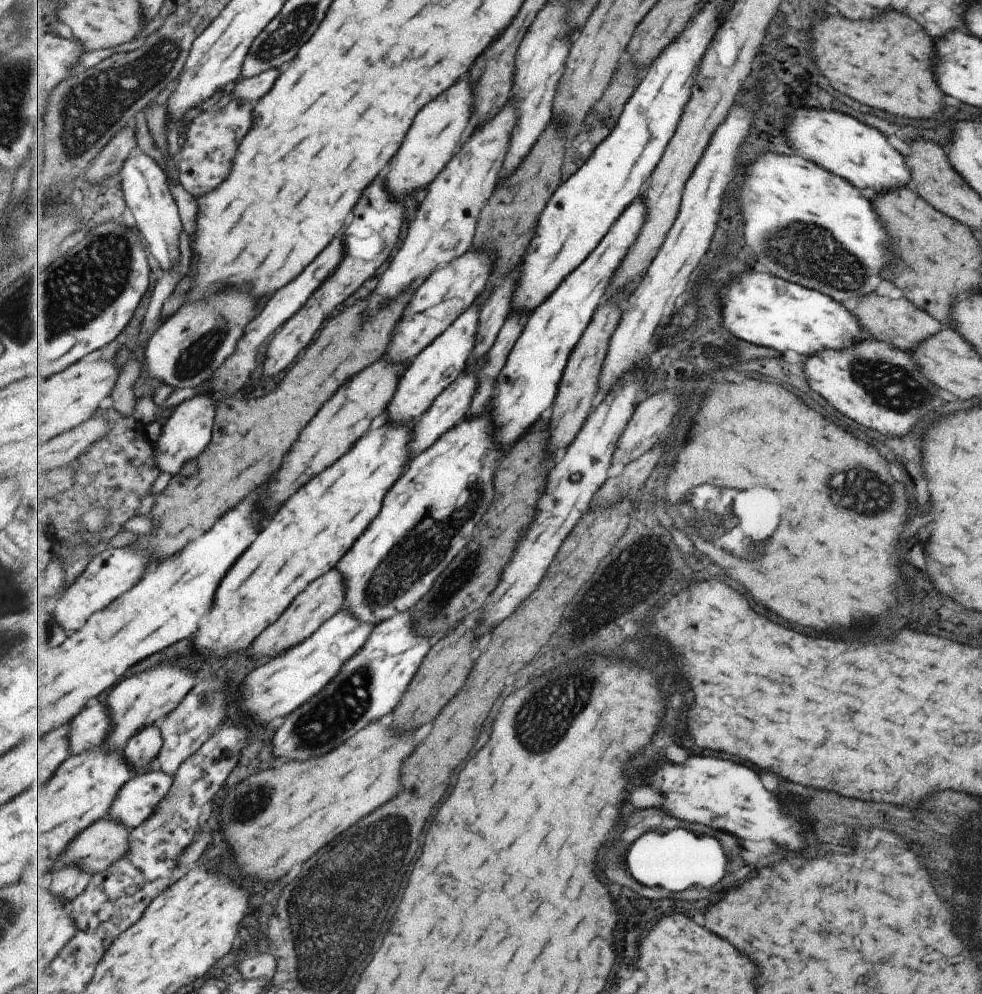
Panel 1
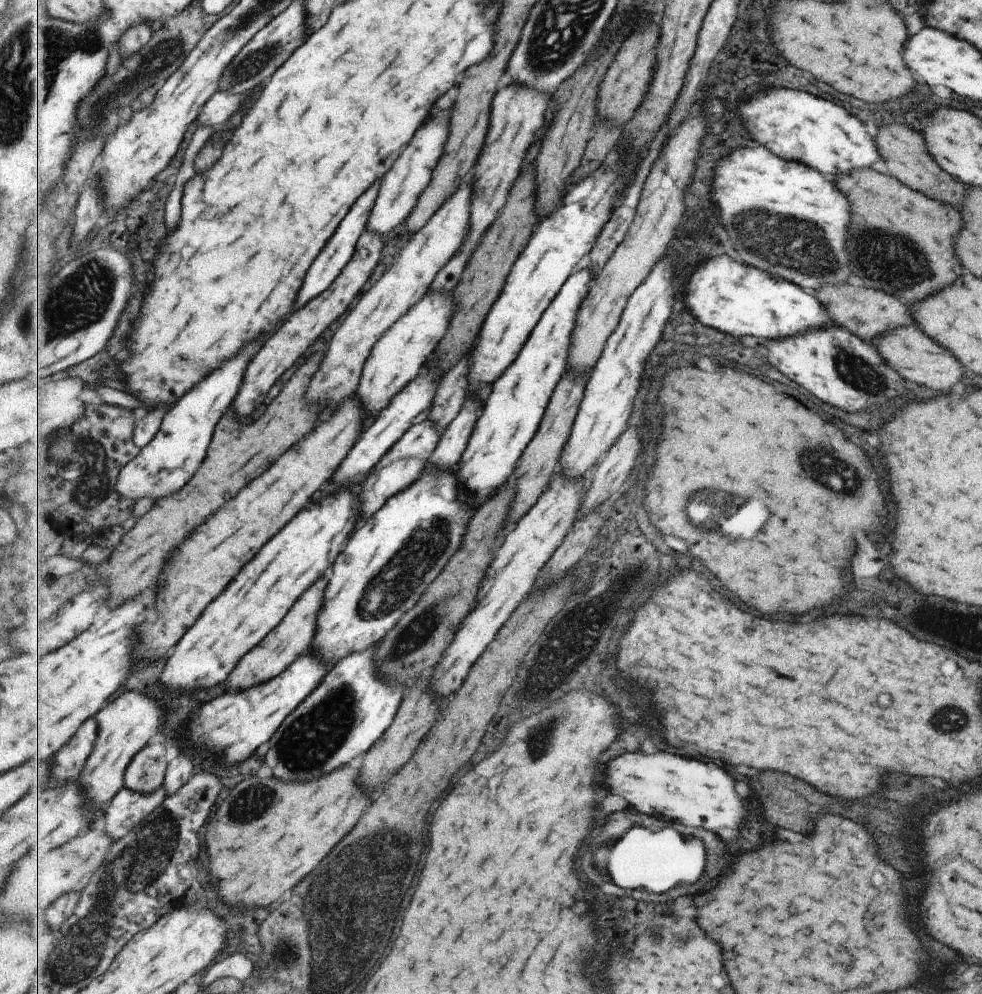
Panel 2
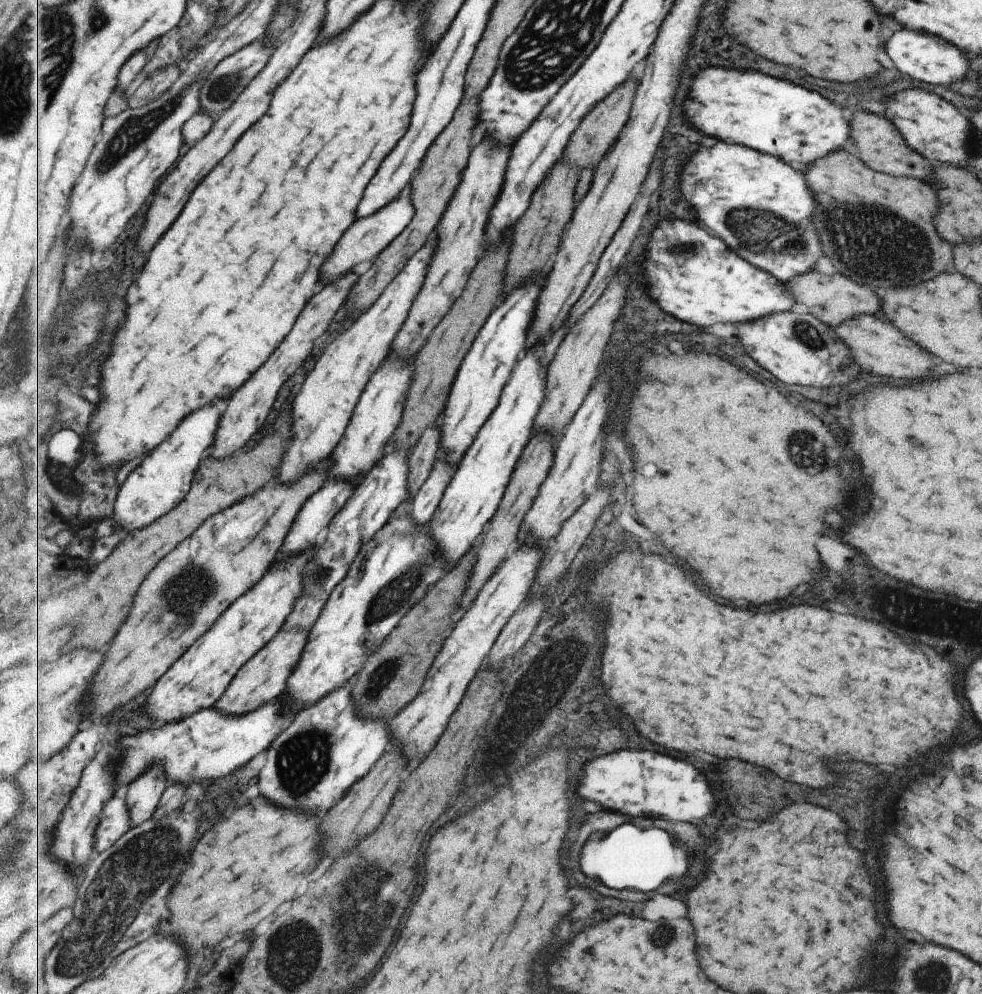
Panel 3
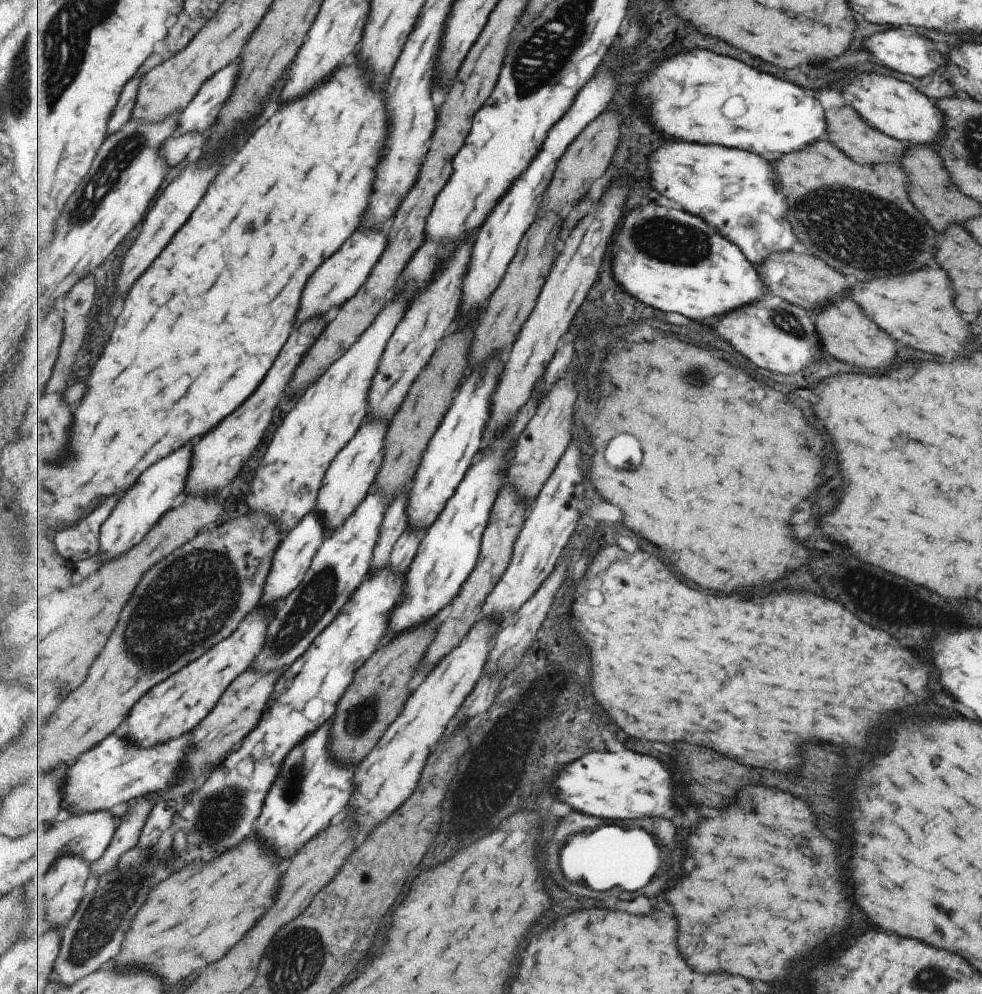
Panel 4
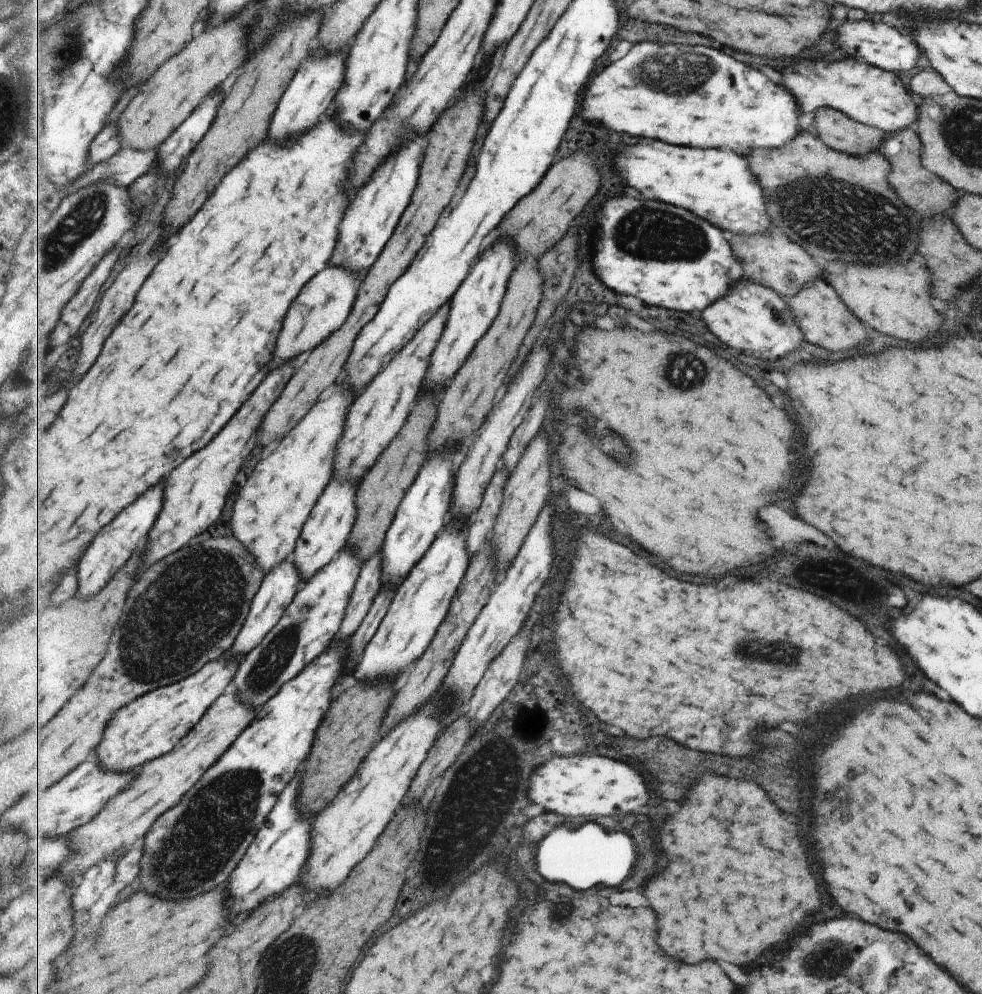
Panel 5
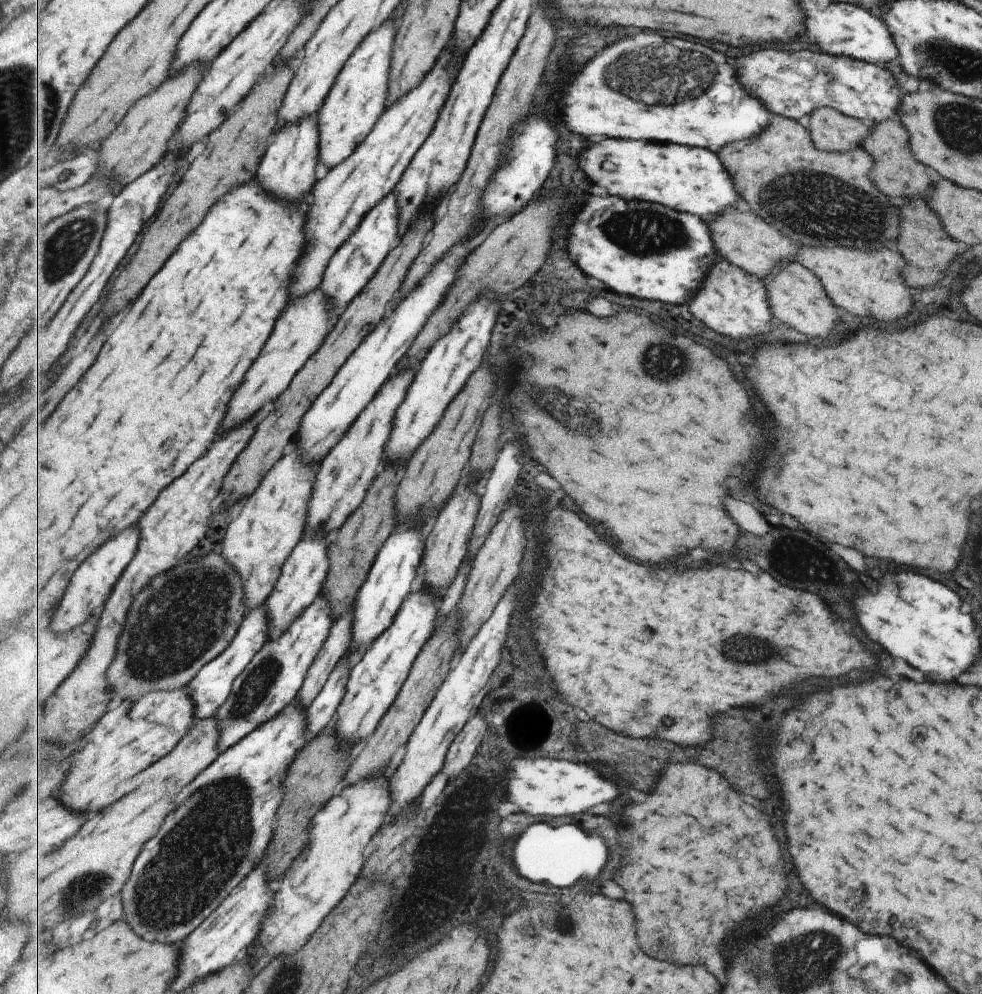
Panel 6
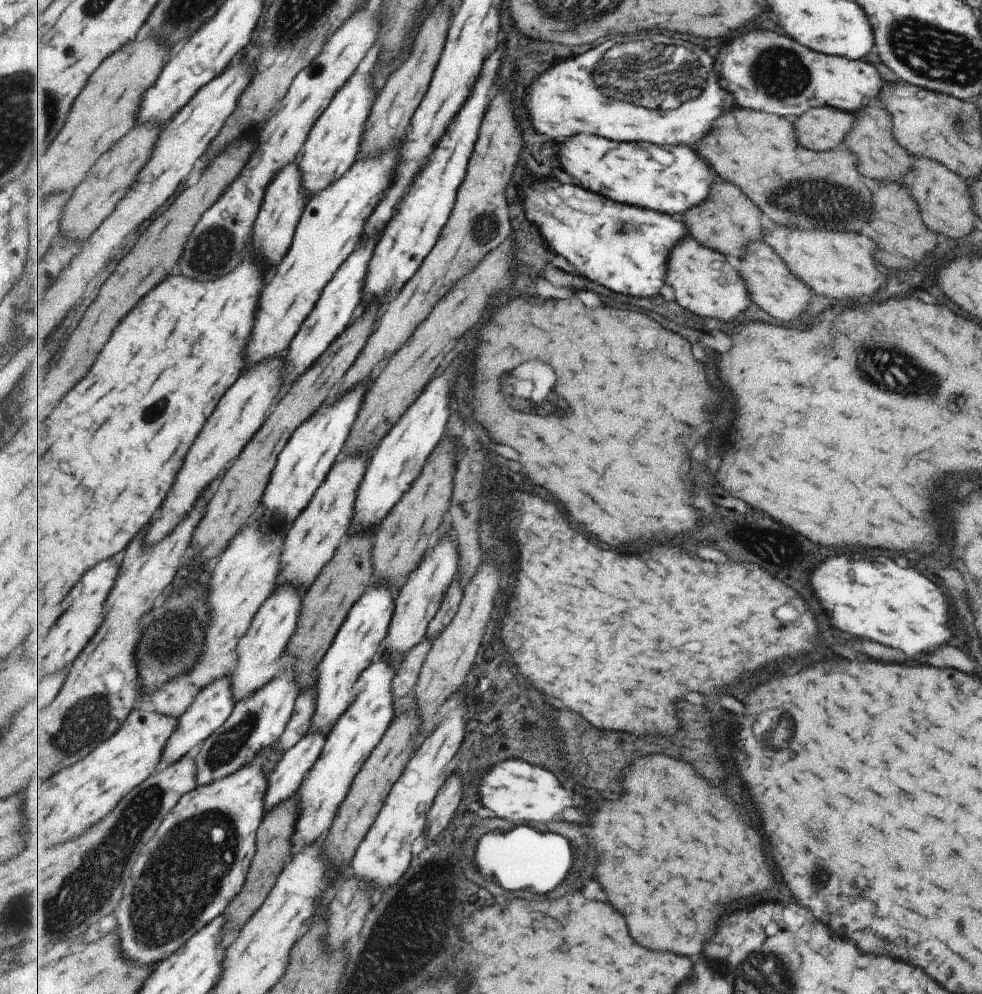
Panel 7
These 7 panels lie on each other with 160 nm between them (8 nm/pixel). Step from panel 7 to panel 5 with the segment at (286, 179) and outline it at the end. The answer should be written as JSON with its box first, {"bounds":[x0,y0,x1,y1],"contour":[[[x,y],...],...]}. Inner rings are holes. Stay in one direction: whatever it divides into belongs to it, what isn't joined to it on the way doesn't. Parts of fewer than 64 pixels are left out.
{"bounds":[271,54,345,142],"contour":[[[341,54],[331,58],[311,56],[309,60],[306,59],[283,95],[278,106],[279,110],[275,112],[275,122],[271,122],[271,138],[283,142],[317,126],[321,118],[329,112],[343,80],[345,80],[345,58]]]}

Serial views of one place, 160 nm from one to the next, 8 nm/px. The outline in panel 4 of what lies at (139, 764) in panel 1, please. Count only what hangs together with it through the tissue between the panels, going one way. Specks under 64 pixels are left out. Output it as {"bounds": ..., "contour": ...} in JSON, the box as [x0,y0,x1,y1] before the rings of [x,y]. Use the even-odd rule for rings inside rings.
{"bounds":[90,794,157,880],"contour":[[[154,794],[136,799],[134,802],[129,804],[128,812],[125,814],[126,817],[124,818],[123,822],[118,825],[118,830],[115,833],[114,841],[107,847],[106,853],[90,866],[92,872],[96,872],[98,874],[98,876],[95,877],[97,880],[99,880],[99,876],[102,877],[104,874],[113,871],[124,854],[127,854],[127,852],[129,852],[131,849],[137,848],[138,844],[140,843],[143,827],[145,826],[149,815],[152,813],[152,810],[155,808],[155,804],[157,803],[154,802]]]}

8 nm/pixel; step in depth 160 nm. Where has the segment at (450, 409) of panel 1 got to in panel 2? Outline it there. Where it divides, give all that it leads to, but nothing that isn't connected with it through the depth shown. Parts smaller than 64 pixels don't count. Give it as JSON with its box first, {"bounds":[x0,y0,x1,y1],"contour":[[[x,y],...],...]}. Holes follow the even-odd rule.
{"bounds":[358,419,442,525],"contour":[[[430,419],[420,425],[413,425],[401,440],[381,458],[371,474],[361,484],[362,516],[358,525],[371,520],[395,495],[413,486],[423,475],[435,452],[442,434]]]}

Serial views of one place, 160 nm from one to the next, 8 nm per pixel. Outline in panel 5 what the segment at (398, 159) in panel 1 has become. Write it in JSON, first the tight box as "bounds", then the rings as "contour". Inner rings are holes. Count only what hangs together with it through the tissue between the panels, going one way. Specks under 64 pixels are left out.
{"bounds":[271,267,363,370],"contour":[[[350,267],[327,268],[319,272],[307,284],[307,290],[299,294],[299,302],[291,306],[291,314],[287,314],[287,326],[283,326],[283,334],[279,334],[279,346],[275,348],[275,366],[271,366],[271,370],[305,353],[310,354],[335,334],[355,308],[361,282],[363,282],[363,275],[351,271]]]}

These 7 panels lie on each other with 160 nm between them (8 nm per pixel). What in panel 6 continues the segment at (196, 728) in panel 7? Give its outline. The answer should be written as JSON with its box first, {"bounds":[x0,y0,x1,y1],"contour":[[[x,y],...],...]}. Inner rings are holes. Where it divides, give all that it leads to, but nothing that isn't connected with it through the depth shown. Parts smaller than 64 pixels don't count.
{"bounds":[188,602,271,720],"contour":[[[266,602],[258,609],[253,609],[244,618],[243,624],[239,629],[238,636],[231,641],[231,644],[224,650],[214,661],[206,664],[200,671],[197,677],[190,682],[188,690],[194,696],[194,705],[198,707],[195,709],[197,720],[208,719],[215,717],[218,710],[227,702],[231,696],[234,682],[241,676],[241,673],[247,664],[255,658],[255,654],[261,650],[271,638],[271,630],[268,623],[268,616],[266,611]]]}

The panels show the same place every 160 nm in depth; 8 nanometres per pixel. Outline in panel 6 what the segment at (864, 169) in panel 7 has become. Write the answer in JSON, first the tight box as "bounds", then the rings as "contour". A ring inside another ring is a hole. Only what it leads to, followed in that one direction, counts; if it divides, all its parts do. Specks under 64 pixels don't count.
{"bounds":[859,119,933,200],"contour":[[[883,119],[882,121],[871,124],[870,133],[867,133],[861,140],[859,147],[867,154],[873,155],[874,165],[868,174],[875,188],[884,195],[891,198],[915,197],[927,200],[933,174],[920,162],[917,162],[910,153],[908,147],[908,134],[899,120]]]}

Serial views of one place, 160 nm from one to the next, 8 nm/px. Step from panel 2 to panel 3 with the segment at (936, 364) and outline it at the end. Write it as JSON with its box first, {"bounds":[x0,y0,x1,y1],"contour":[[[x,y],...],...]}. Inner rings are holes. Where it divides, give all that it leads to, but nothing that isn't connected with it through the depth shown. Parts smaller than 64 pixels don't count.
{"bounds":[833,314,931,378],"contour":[[[858,314],[851,317],[850,320],[840,322],[839,325],[833,327],[836,338],[838,338],[853,354],[854,361],[860,369],[865,372],[873,372],[877,376],[885,376],[885,378],[921,378],[927,374],[927,370],[931,368],[931,362],[927,358],[927,354],[913,344],[911,340],[903,338],[903,334],[899,334],[899,330],[895,330],[893,325],[881,318],[879,315]]]}

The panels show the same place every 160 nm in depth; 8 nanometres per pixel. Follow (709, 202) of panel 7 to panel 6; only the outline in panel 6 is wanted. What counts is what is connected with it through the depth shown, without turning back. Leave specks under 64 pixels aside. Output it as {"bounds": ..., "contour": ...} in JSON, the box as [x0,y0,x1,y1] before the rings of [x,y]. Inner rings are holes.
{"bounds":[707,205,799,279],"contour":[[[740,205],[737,209],[729,208],[726,213],[719,213],[708,219],[707,224],[713,232],[718,255],[732,265],[737,265],[761,279],[770,277],[770,274],[781,264],[793,261],[795,256],[799,254],[799,248],[794,241],[787,238],[783,231],[770,222],[763,220],[763,218],[757,218],[757,215],[747,205],[745,207]]]}

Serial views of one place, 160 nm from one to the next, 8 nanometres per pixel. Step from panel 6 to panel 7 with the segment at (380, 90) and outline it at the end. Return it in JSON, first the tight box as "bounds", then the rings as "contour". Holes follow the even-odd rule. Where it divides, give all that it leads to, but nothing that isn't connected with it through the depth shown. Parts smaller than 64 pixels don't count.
{"bounds":[299,74,379,198],"contour":[[[353,74],[347,84],[335,95],[334,101],[319,118],[319,126],[311,130],[311,142],[307,144],[305,158],[299,158],[299,166],[303,166],[303,184],[307,186],[307,196],[313,198],[321,190],[325,190],[329,184],[337,182],[351,170],[351,166],[357,162],[361,136],[366,132],[370,114],[375,102],[371,102],[371,96],[378,98],[379,91],[373,89],[372,84],[362,83],[366,75]]]}

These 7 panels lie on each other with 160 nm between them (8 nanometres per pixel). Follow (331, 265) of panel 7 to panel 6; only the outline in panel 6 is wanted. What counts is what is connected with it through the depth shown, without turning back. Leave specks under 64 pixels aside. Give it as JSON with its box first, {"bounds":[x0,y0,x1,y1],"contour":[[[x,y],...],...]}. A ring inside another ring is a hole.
{"bounds":[291,52,461,302],"contour":[[[447,52],[435,66],[435,70],[425,78],[425,82],[415,88],[411,94],[403,96],[393,108],[389,108],[379,126],[371,132],[371,138],[355,150],[343,166],[337,166],[327,174],[327,178],[315,184],[315,206],[311,206],[311,222],[307,222],[307,238],[311,238],[311,250],[307,250],[307,258],[299,262],[299,274],[295,274],[295,282],[291,282],[291,300],[295,302],[301,296],[311,294],[323,284],[325,270],[331,258],[339,252],[339,248],[355,234],[359,222],[387,198],[399,180],[403,178],[407,166],[415,158],[417,150],[425,144],[439,120],[439,112],[445,106],[445,100],[451,92],[453,80],[461,68],[461,56],[451,58],[453,52]]]}

